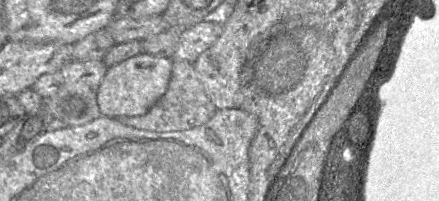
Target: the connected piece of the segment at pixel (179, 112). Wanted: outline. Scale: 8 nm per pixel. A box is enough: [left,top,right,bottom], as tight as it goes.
[116,60,215,132]

